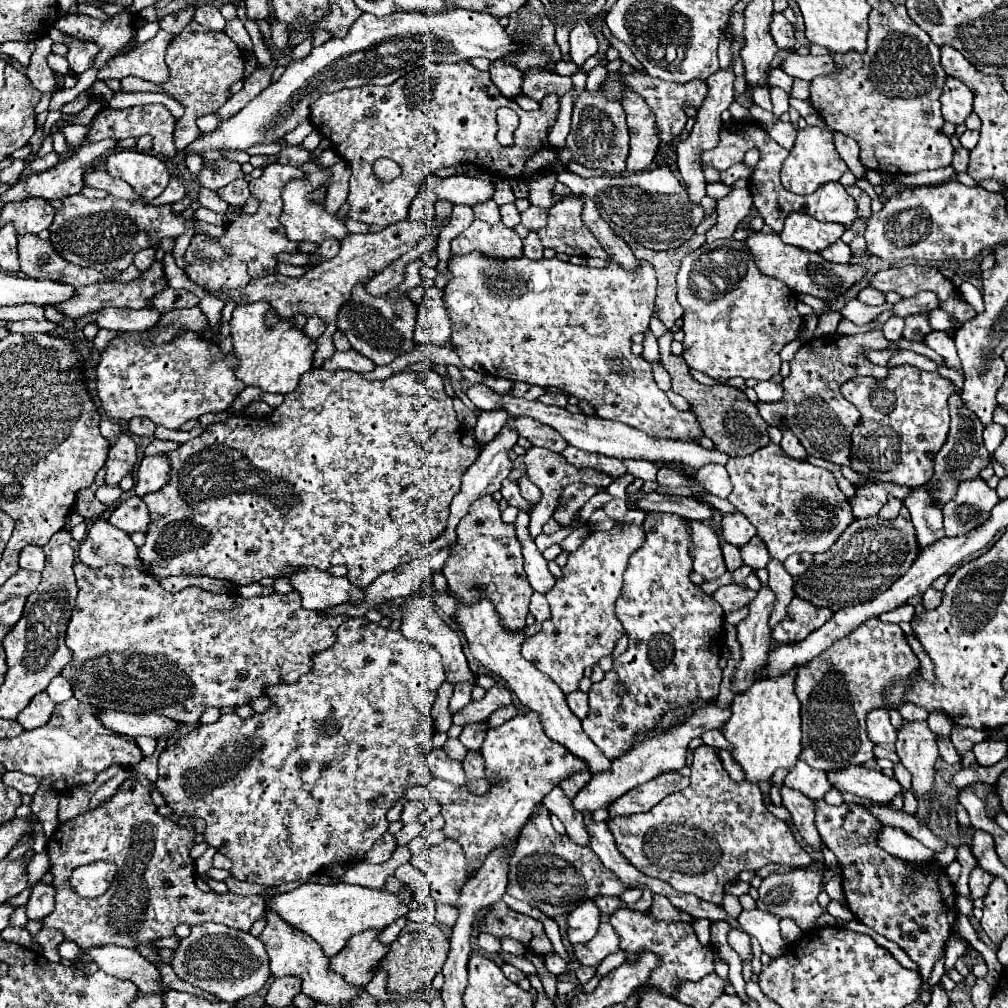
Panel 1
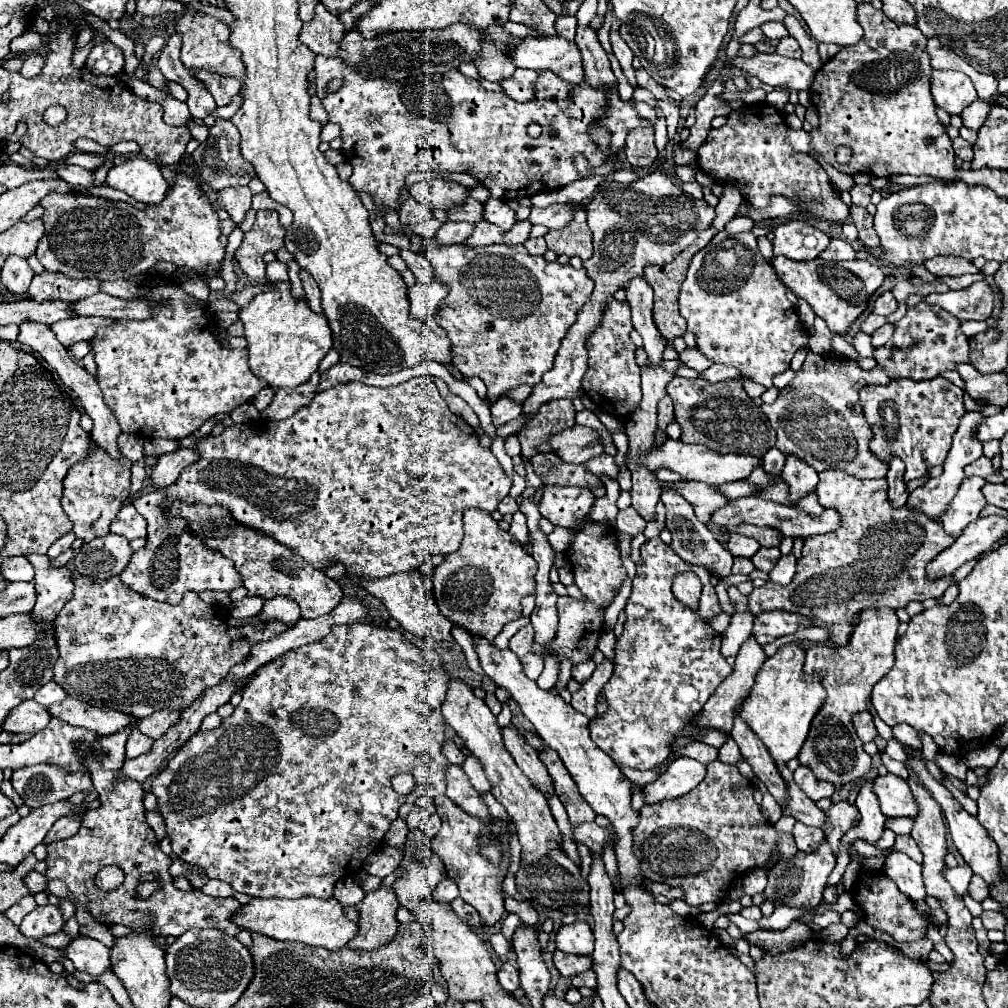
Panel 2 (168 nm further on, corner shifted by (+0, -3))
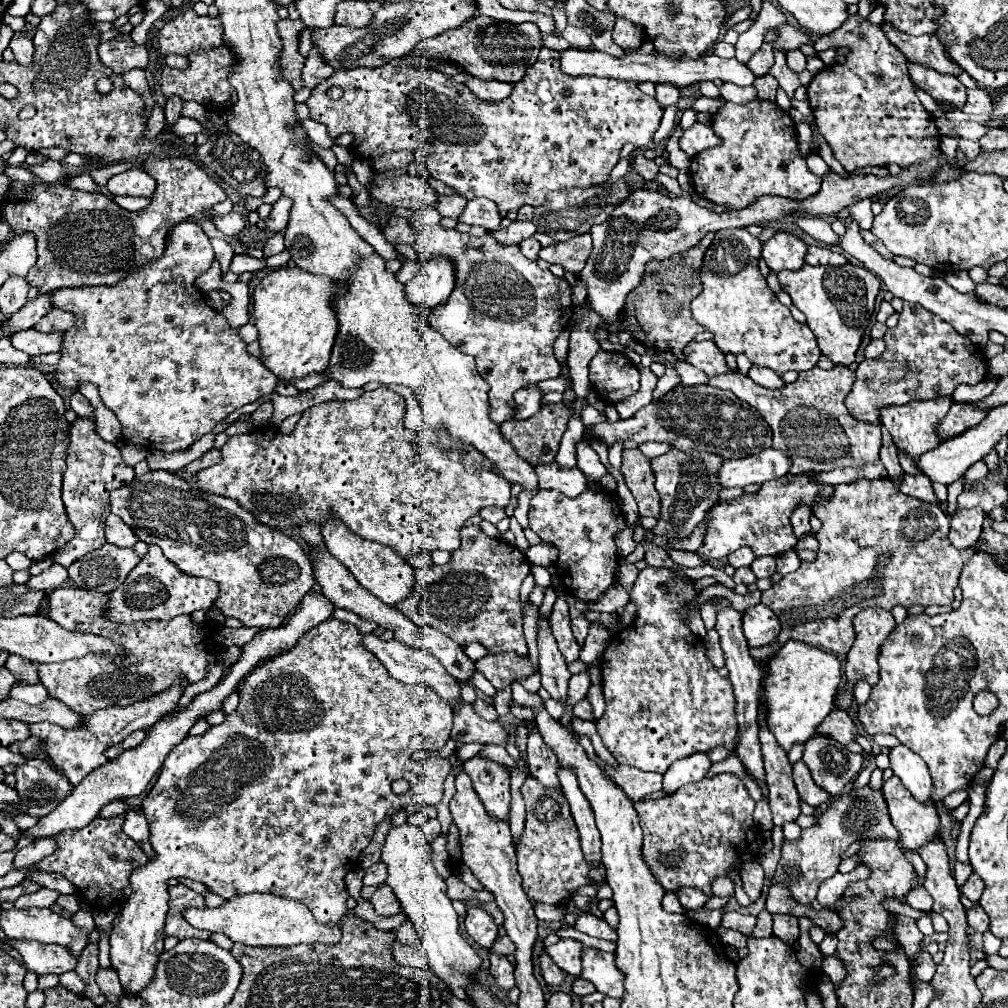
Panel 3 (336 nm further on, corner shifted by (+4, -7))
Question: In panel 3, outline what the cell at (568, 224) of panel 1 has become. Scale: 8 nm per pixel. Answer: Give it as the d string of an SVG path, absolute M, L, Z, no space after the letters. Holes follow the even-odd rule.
M580 235L576 239L568 239L564 243L554 243L550 247L540 249L538 257L548 263L556 263L564 267L564 271L568 273L578 275L584 269L590 251L592 251L592 237Z

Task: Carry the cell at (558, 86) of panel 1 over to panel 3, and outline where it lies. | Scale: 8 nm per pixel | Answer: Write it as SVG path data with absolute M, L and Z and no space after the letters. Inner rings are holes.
M470 77L464 81L464 85L480 99L484 101L500 101L506 99L512 93L510 83L500 83L500 81L484 81L478 77Z

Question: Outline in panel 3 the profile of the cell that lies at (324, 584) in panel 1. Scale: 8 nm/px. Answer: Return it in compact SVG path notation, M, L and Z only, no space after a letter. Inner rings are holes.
M148 471L146 475L136 477L130 485L124 485L124 487L112 491L112 495L110 495L110 507L112 507L112 513L116 513L128 527L132 527L132 531L136 533L136 537L138 537L140 541L144 541L144 543L148 543L148 545L158 545L158 547L164 551L166 559L170 559L176 567L180 567L182 573L186 573L186 575L190 575L190 577L204 577L204 579L216 581L218 587L220 587L220 591L218 591L218 597L216 597L216 601L214 601L214 607L220 609L226 617L236 617L236 619L240 619L246 627L270 629L270 627L282 625L282 621L288 617L288 613L292 613L292 611L296 609L296 605L300 603L300 599L314 589L316 579L314 579L314 575L312 575L312 563L310 563L310 559L306 557L306 553L302 551L302 547L300 547L294 539L290 539L288 535L284 535L280 529L272 529L272 527L260 523L258 519L254 519L254 515L250 515L250 511L246 511L244 507L240 507L234 499L220 497L220 495L214 495L214 493L206 493L206 491L202 491L202 489L198 491L198 487L196 487L192 481L188 481L186 477L182 477L182 475L178 475L178 473L170 473L170 471Z

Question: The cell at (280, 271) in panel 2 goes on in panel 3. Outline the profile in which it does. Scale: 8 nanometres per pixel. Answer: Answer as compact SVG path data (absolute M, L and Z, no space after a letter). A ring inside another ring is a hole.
M234 255L230 263L230 271L237 275L244 272L255 272L266 267L266 262L247 255Z

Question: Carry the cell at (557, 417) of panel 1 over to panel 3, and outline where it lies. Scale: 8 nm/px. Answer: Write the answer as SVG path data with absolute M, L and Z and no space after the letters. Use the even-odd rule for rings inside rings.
M766 449L744 459L724 461L718 477L722 487L746 487L750 483L780 479L790 473L790 467L792 459L788 453L778 449Z

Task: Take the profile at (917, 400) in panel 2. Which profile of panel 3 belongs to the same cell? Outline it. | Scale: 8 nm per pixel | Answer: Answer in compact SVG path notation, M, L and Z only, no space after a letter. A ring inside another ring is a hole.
M932 399L932 401L912 401L904 407L884 407L880 411L880 423L890 431L894 443L898 449L906 451L912 459L916 455L922 455L924 451L930 451L932 447L940 445L940 439L936 439L936 423L944 419L948 413L948 407L952 405L952 399Z

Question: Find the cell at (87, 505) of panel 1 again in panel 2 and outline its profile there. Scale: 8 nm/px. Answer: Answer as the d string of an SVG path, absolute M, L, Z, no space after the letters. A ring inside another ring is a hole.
M96 447L88 459L82 463L76 463L66 479L64 479L64 497L62 497L62 507L66 515L74 523L74 533L76 537L82 537L86 543L92 541L94 537L106 535L110 531L110 523L116 517L116 511L124 505L128 497L128 487L130 487L130 467L132 463L128 459L110 459L102 447Z

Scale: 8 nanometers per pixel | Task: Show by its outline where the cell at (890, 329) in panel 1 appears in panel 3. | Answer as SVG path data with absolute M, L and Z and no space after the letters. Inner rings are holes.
M872 339L868 343L868 347L864 349L864 357L866 359L878 359L884 353L884 349L886 349L886 345L884 345L882 339Z

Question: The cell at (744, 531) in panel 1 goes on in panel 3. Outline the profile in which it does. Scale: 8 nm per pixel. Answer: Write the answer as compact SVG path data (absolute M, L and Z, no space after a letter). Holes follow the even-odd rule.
M742 547L742 549L734 551L732 555L728 555L728 563L730 563L734 569L738 569L738 567L750 567L754 559L756 559L756 557L754 557L752 549L748 549L748 547Z

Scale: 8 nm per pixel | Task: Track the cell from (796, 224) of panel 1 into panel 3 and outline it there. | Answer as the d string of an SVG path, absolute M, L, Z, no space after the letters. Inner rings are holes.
M776 233L762 245L762 259L774 273L784 269L796 271L804 265L804 255L806 245L790 233Z

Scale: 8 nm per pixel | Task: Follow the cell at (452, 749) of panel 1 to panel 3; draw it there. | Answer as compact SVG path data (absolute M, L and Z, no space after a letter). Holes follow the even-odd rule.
M472 757L468 761L464 761L464 767L462 767L470 779L472 779L472 785L486 809L486 813L492 817L492 819L500 819L500 821L510 821L510 769L492 761L492 759L486 759L486 757Z

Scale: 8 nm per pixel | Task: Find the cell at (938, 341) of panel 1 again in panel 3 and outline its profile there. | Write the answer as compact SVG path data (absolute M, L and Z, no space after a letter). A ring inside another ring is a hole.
M954 403L948 411L948 415L936 425L936 435L942 441L948 441L952 437L962 435L964 431L976 427L984 419L984 411L976 411L976 407L966 403Z

